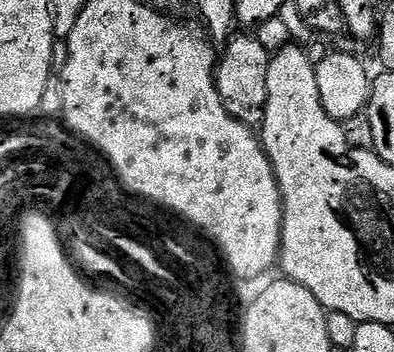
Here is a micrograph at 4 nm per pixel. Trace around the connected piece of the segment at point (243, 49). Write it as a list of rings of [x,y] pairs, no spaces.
[[[235,33],[217,61],[215,84],[225,109],[237,121],[246,123],[252,129],[258,128],[265,117],[265,101],[269,97],[271,56],[268,44],[263,43],[258,34]]]

